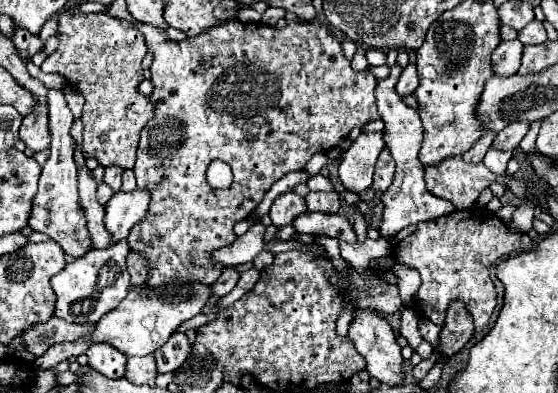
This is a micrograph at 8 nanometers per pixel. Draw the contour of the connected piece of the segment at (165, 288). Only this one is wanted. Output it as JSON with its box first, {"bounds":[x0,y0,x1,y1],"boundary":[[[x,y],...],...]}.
{"bounds":[35,279,211,369],"boundary":[[[173,279],[167,285],[153,287],[147,301],[139,299],[139,295],[135,295],[135,293],[127,293],[127,297],[119,303],[119,307],[115,307],[115,311],[109,311],[107,315],[103,315],[103,319],[97,323],[97,329],[91,335],[85,335],[85,337],[71,341],[71,343],[63,341],[63,343],[51,345],[45,351],[45,355],[37,357],[35,365],[39,369],[47,369],[47,367],[53,367],[61,361],[79,357],[81,353],[87,351],[89,343],[109,343],[127,355],[149,355],[155,349],[163,347],[163,343],[171,337],[171,333],[175,333],[175,329],[183,321],[199,315],[209,297],[211,297],[209,285],[195,283],[195,281],[183,283],[181,279]]]}

